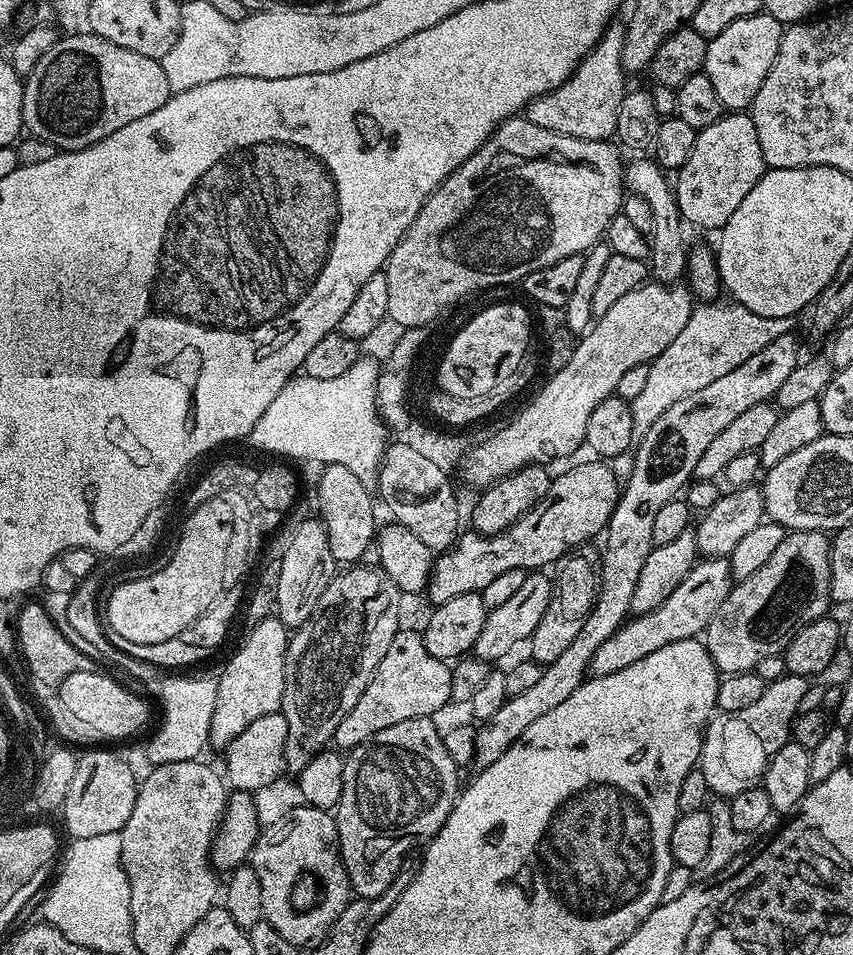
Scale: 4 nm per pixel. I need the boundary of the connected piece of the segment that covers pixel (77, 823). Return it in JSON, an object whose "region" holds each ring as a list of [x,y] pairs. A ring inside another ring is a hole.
{"region":[[[88,752],[76,762],[74,778],[64,799],[64,828],[72,840],[94,838],[97,834],[114,834],[126,826],[130,810],[134,810],[138,776],[120,756],[112,752]]]}

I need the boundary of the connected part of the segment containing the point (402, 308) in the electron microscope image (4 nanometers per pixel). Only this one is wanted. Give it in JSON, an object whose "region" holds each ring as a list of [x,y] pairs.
{"region":[[[520,114],[513,116],[511,120],[502,121],[492,133],[492,137],[436,187],[432,192],[432,197],[424,203],[423,210],[410,226],[410,230],[401,238],[398,246],[394,246],[387,264],[382,269],[386,274],[386,287],[390,290],[388,320],[391,323],[401,324],[405,330],[431,325],[431,320],[438,319],[447,308],[454,307],[459,300],[464,300],[467,296],[482,291],[483,288],[496,288],[499,284],[512,284],[515,280],[516,283],[522,282],[527,276],[534,274],[534,270],[542,270],[542,266],[554,266],[554,262],[562,258],[581,255],[589,248],[601,243],[610,222],[614,217],[621,215],[626,192],[624,183],[626,164],[625,161],[616,160],[620,156],[621,149],[612,148],[612,144],[611,139],[579,140],[570,138],[566,134],[554,134],[554,130],[542,130],[542,126],[534,126],[534,122],[530,122]]]}

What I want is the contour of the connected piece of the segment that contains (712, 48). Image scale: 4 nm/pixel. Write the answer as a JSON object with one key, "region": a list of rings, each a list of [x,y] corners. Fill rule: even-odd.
{"region":[[[757,14],[730,22],[722,34],[708,41],[703,72],[710,78],[710,86],[714,86],[714,94],[725,109],[751,109],[758,89],[766,82],[766,74],[770,74],[770,66],[774,66],[774,58],[778,58],[778,46],[783,37],[784,28],[779,20]]]}

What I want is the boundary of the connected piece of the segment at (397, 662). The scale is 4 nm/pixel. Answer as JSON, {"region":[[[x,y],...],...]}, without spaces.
{"region":[[[419,631],[396,632],[394,642],[390,642],[386,654],[382,654],[382,662],[378,662],[366,690],[362,690],[362,698],[358,698],[350,714],[338,722],[335,747],[351,750],[370,742],[374,734],[382,734],[382,730],[398,726],[398,722],[416,720],[420,716],[435,717],[435,712],[449,706],[452,699],[451,672],[451,667],[445,661],[434,658],[434,654],[426,650],[424,637]]]}

